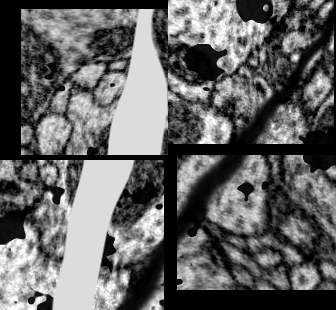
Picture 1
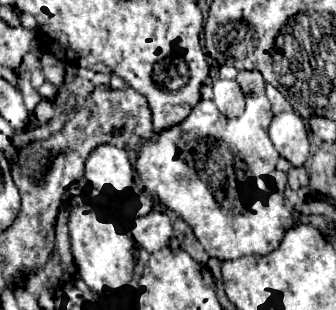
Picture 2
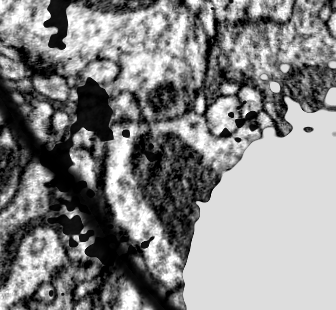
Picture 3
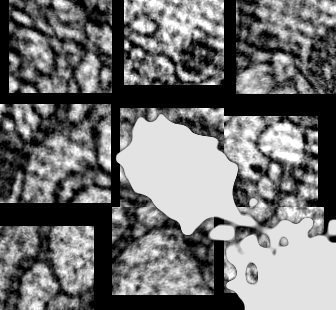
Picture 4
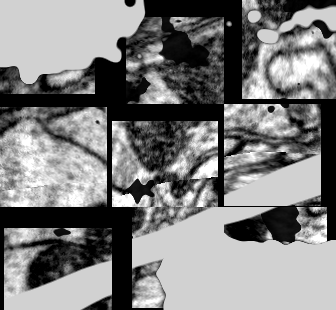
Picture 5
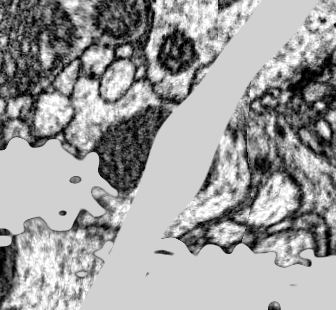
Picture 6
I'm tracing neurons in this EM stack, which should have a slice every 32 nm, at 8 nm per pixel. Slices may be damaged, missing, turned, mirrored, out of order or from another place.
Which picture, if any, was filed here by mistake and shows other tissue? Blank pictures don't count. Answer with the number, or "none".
5

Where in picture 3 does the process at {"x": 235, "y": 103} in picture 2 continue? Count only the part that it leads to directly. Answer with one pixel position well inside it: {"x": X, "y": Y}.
{"x": 223, "y": 116}

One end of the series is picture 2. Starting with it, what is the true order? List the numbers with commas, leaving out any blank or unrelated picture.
2, 6, 1, 4, 3

